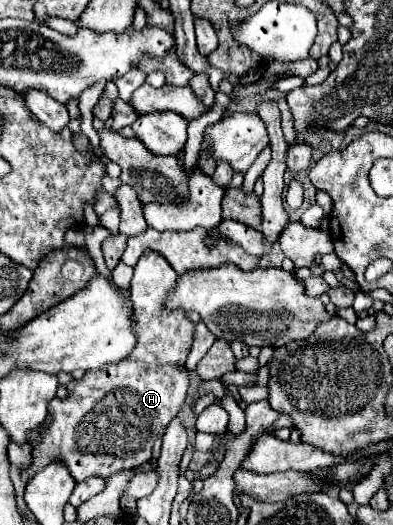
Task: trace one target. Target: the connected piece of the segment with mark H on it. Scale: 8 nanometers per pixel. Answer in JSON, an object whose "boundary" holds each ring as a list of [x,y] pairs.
{"boundary":[[[145,252],[131,280],[131,320],[137,338],[133,352],[129,358],[103,370],[85,372],[81,380],[71,380],[67,398],[51,400],[49,414],[53,414],[53,422],[43,438],[35,430],[31,438],[35,446],[33,464],[21,472],[23,480],[29,480],[55,458],[67,464],[75,482],[85,482],[91,476],[109,476],[151,460],[155,438],[165,434],[169,422],[185,404],[189,388],[185,360],[193,344],[193,322],[185,318],[183,310],[163,310],[163,296],[175,286],[175,280],[177,274],[163,256]]]}

